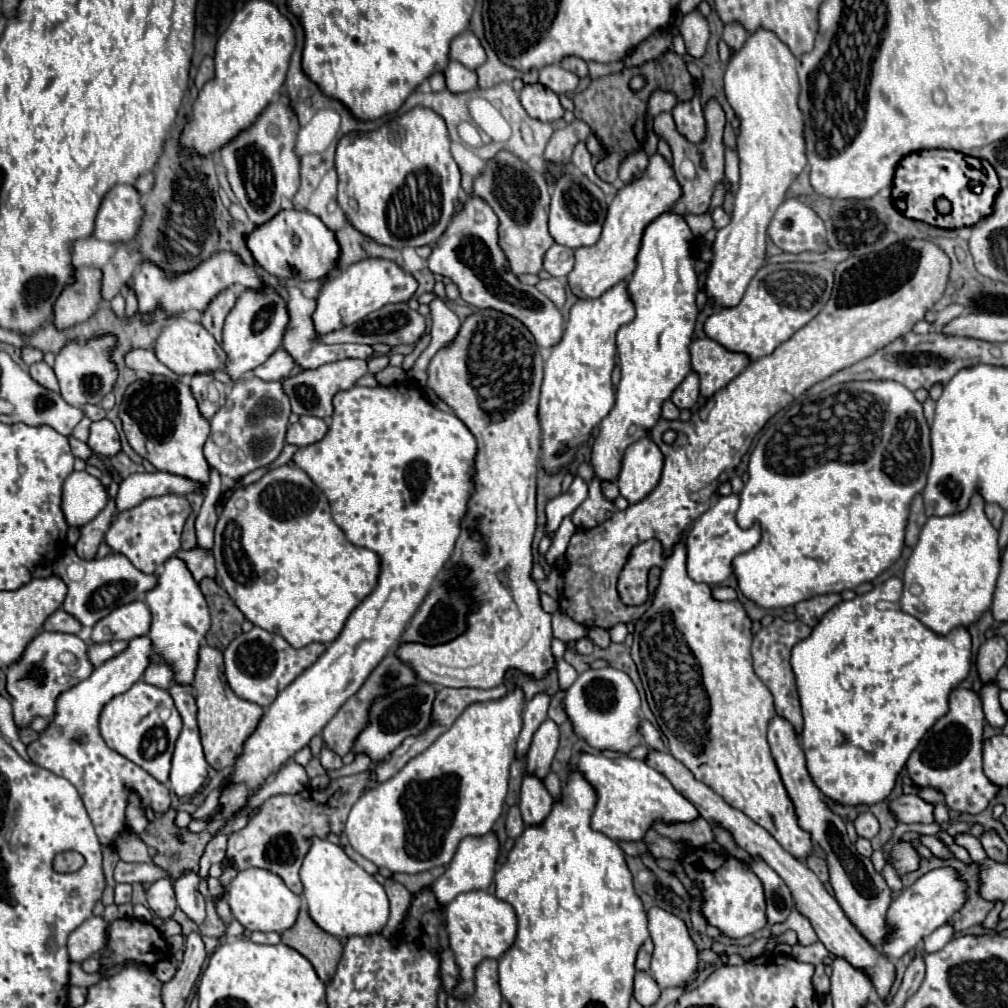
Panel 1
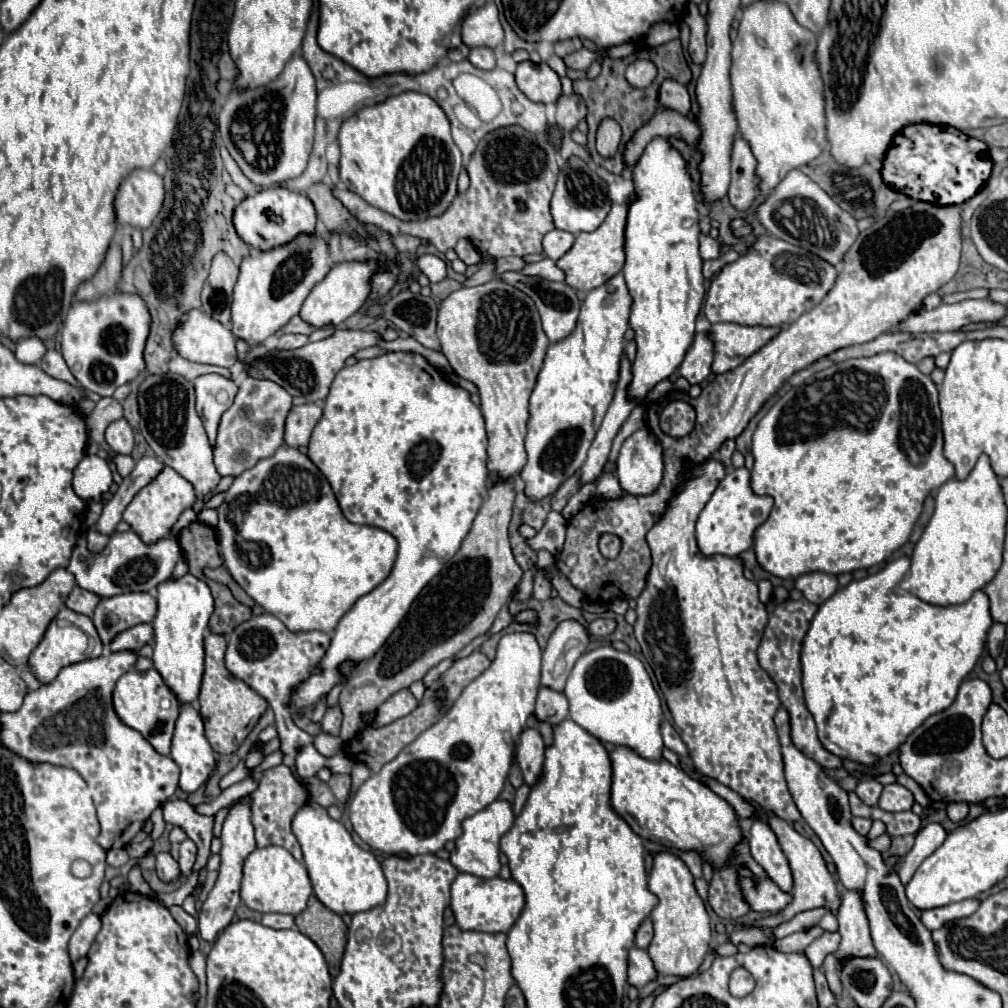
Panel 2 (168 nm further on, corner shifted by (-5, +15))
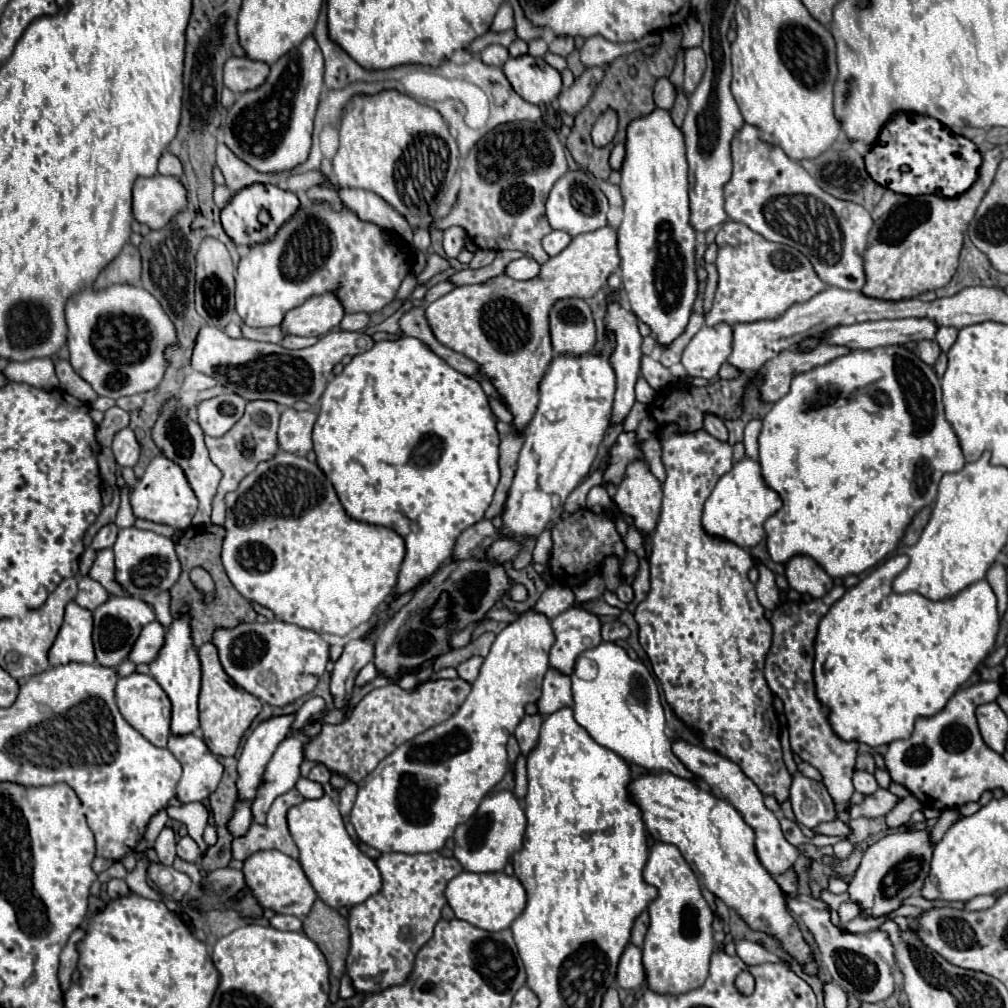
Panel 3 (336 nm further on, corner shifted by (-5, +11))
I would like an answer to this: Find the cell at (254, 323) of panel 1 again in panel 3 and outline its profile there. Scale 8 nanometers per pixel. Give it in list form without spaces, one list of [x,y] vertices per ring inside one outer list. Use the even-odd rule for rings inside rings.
[[[315,204],[309,210],[301,208],[287,224],[279,228],[273,240],[251,246],[251,252],[241,258],[237,268],[237,278],[235,278],[237,314],[241,322],[251,328],[279,326],[289,310],[303,304],[309,296],[325,294],[329,290],[337,292],[345,312],[373,314],[395,298],[407,270],[409,270],[407,250],[397,240],[393,242],[393,236],[389,238],[389,234],[383,228],[371,222],[361,222],[347,208],[343,208],[341,212],[335,212],[327,204]]]

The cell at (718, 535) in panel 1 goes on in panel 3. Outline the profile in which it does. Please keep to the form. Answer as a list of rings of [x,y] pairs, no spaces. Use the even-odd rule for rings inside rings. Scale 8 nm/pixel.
[[[743,458],[741,462],[733,464],[733,468],[715,484],[711,496],[705,502],[701,524],[709,536],[735,542],[741,548],[753,548],[765,536],[763,522],[769,516],[773,516],[779,508],[781,508],[781,500],[777,492],[765,486],[759,464],[749,458]]]

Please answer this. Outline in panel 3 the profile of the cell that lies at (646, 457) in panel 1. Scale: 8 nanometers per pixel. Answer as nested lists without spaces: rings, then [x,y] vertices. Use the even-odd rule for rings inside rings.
[[[633,460],[627,464],[613,500],[621,512],[635,520],[637,530],[647,534],[657,524],[661,508],[661,482],[651,474],[645,460]]]

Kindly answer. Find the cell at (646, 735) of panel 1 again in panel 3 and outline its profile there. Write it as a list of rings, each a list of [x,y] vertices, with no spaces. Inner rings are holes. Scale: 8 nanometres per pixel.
[[[673,738],[673,754],[685,764],[687,770],[691,770],[695,776],[701,776],[703,782],[707,782],[717,798],[725,798],[727,802],[731,802],[731,804],[743,814],[745,822],[755,830],[755,850],[757,850],[757,858],[759,858],[759,862],[763,864],[763,868],[765,868],[769,874],[779,876],[779,874],[785,874],[787,870],[791,870],[795,858],[799,856],[799,848],[791,846],[791,844],[785,840],[785,836],[783,836],[783,832],[781,832],[781,828],[779,828],[779,820],[775,818],[775,814],[773,814],[771,810],[767,810],[767,808],[763,806],[763,794],[761,794],[759,788],[741,772],[741,768],[739,768],[735,762],[731,762],[731,760],[727,760],[727,758],[723,758],[723,756],[719,756],[719,754],[707,750],[707,748],[687,744],[687,742],[683,742],[681,738]]]

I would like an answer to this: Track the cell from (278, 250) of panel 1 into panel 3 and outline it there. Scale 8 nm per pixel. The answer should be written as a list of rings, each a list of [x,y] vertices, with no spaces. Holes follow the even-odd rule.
[[[253,184],[249,188],[243,188],[239,190],[231,202],[221,210],[221,224],[225,228],[225,232],[229,234],[229,238],[239,246],[239,244],[245,244],[245,246],[253,246],[253,244],[261,244],[261,242],[267,242],[271,240],[277,230],[287,222],[291,220],[291,216],[299,210],[299,198],[293,194],[293,192],[287,192],[287,190],[281,190],[277,186],[263,186],[263,184]],[[261,208],[267,208],[269,214],[271,214],[271,222],[267,226],[259,224],[257,220],[257,214]]]

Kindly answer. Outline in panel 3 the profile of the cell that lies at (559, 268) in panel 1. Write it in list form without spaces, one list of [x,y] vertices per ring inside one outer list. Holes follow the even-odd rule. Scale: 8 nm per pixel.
[[[553,230],[543,238],[543,248],[549,256],[557,256],[559,252],[563,252],[571,242],[571,236],[567,232],[561,230]]]

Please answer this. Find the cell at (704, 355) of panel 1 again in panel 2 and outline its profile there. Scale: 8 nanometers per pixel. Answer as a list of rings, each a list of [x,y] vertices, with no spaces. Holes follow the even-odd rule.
[[[713,324],[709,330],[715,342],[713,372],[723,374],[747,360],[759,348],[763,348],[781,328],[763,326],[741,326],[741,324]]]

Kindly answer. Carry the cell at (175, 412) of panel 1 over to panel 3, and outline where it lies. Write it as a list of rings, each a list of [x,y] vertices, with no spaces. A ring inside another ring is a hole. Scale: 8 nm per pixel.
[[[169,398],[163,402],[161,410],[159,410],[159,416],[151,428],[151,438],[155,442],[155,446],[161,450],[161,454],[169,460],[173,460],[177,466],[181,466],[181,470],[185,472],[197,500],[199,500],[199,508],[193,516],[193,524],[199,526],[199,524],[207,524],[209,522],[209,516],[211,516],[211,500],[217,492],[217,486],[219,486],[219,480],[221,480],[221,472],[219,468],[211,462],[209,458],[209,452],[207,452],[207,446],[203,442],[203,430],[201,426],[191,420],[189,416],[189,408],[179,400],[179,398]]]

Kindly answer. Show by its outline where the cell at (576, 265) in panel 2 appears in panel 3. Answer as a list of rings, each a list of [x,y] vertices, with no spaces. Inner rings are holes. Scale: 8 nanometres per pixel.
[[[603,226],[595,232],[579,234],[571,240],[571,244],[557,254],[555,258],[549,258],[547,264],[541,266],[541,272],[533,280],[513,280],[507,274],[495,276],[483,284],[475,286],[457,286],[447,296],[431,302],[427,306],[427,320],[431,324],[431,330],[435,338],[445,344],[447,348],[467,356],[479,366],[479,374],[485,376],[493,388],[499,394],[499,400],[507,406],[507,410],[513,414],[511,430],[521,434],[529,420],[533,418],[539,402],[537,384],[547,370],[547,364],[553,358],[553,348],[549,340],[549,306],[555,300],[561,298],[591,298],[597,290],[601,290],[607,284],[607,278],[619,268],[619,254],[617,254],[617,232],[611,226]]]

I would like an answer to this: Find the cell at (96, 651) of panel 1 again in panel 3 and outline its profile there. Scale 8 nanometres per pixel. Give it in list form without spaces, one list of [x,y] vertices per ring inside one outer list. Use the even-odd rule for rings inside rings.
[[[159,622],[147,624],[141,630],[141,634],[139,634],[137,642],[133,644],[133,648],[131,648],[127,658],[131,662],[135,662],[135,664],[141,664],[141,662],[149,664],[159,654],[161,646],[163,646],[163,636],[165,636],[165,628]]]

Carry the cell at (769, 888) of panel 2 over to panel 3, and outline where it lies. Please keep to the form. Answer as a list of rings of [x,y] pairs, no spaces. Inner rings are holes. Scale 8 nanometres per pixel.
[[[787,896],[787,910],[803,920],[803,924],[813,932],[817,950],[823,958],[825,970],[831,974],[833,982],[843,988],[849,996],[857,998],[859,1002],[869,1002],[877,1004],[887,1000],[893,994],[893,948],[891,942],[887,940],[885,932],[871,930],[865,936],[853,936],[841,932],[837,926],[829,922],[829,910],[823,900],[813,900],[811,896]]]

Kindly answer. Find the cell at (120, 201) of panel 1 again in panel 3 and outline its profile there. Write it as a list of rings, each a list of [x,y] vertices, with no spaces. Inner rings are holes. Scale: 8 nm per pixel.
[[[155,174],[153,178],[137,178],[133,186],[133,218],[141,224],[147,224],[151,230],[159,230],[175,216],[175,212],[183,210],[185,204],[185,192],[183,184],[179,184],[179,178],[173,176],[161,176]]]

